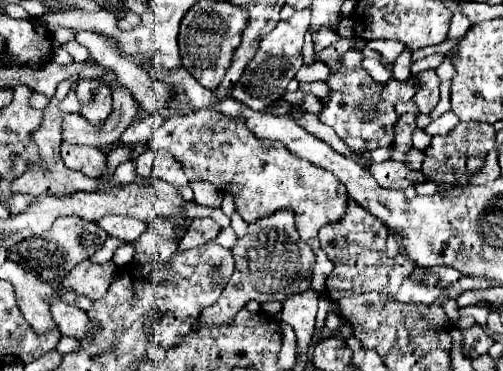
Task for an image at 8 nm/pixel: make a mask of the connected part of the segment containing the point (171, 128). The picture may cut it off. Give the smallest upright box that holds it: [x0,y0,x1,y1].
[150,110,348,294]

